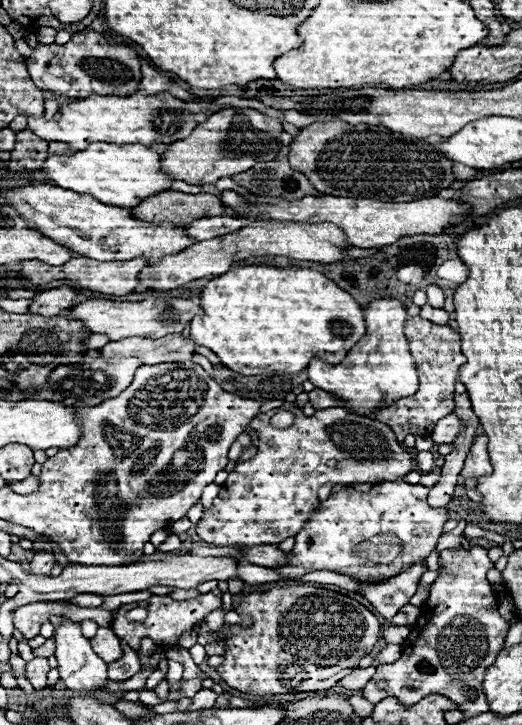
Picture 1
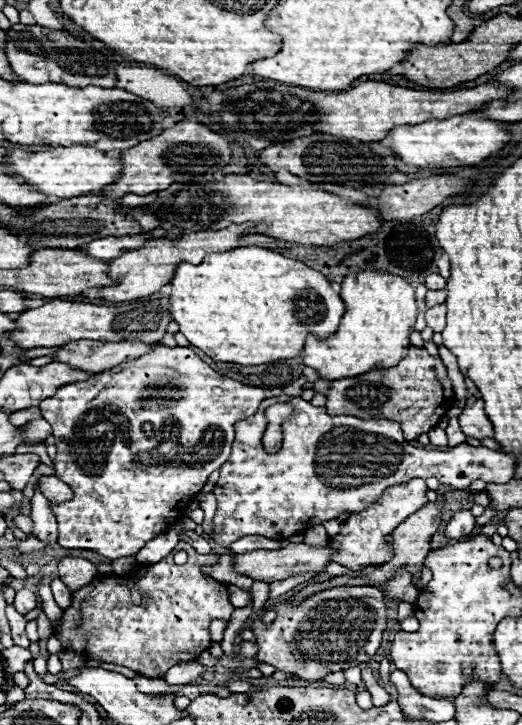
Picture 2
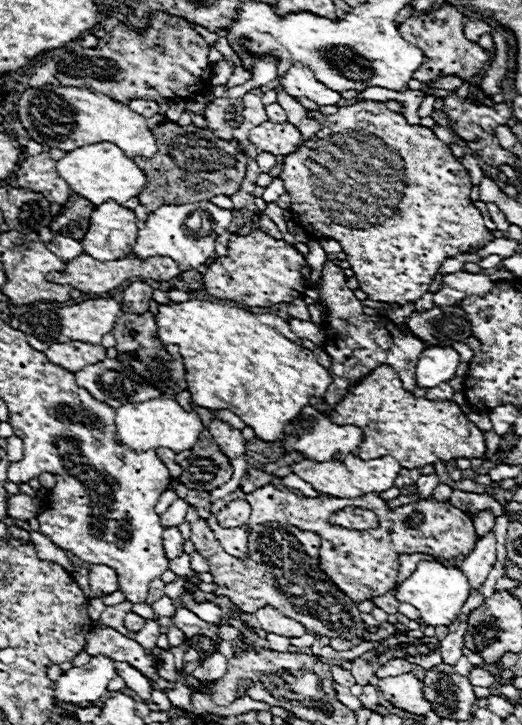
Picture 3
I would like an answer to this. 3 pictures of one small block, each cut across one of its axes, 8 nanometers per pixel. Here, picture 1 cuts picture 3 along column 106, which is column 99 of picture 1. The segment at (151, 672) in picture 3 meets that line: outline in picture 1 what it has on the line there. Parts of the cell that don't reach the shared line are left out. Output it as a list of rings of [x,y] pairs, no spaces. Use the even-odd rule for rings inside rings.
[[[98,628],[96,636],[90,638],[92,648],[104,662],[116,662],[124,656],[124,650],[120,646],[118,636],[112,632],[112,628]]]

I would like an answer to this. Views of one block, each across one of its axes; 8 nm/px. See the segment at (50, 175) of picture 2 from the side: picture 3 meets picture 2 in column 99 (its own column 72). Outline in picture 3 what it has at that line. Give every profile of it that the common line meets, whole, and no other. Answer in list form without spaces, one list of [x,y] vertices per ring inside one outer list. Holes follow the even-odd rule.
[[[110,142],[86,144],[68,152],[64,158],[56,162],[56,174],[70,186],[72,192],[84,196],[94,206],[106,200],[116,200],[118,204],[124,204],[126,200],[138,196],[138,190],[146,186],[144,172],[132,162],[132,158],[128,158],[118,146]]]

